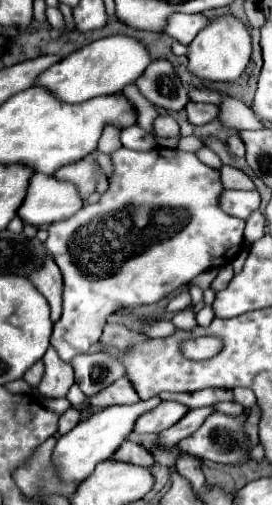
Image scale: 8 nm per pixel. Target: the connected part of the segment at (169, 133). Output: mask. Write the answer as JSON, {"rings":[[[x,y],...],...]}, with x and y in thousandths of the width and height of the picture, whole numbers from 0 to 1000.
{"rings":[[[585,228],[563,240],[563,267],[570,271],[643,271],[658,267],[658,248],[629,228]]]}

